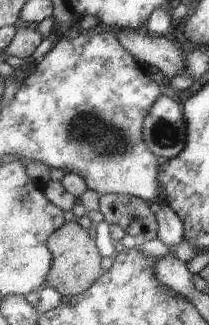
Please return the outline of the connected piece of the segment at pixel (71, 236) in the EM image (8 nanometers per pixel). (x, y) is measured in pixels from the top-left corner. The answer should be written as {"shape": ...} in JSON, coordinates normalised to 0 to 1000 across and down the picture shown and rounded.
{"shape":[[[364,680],[301,686],[254,711],[225,738],[225,760],[249,785],[249,809],[220,855],[220,883],[254,883],[297,914],[388,905],[445,877],[478,828],[478,791],[459,778],[450,742]]]}

